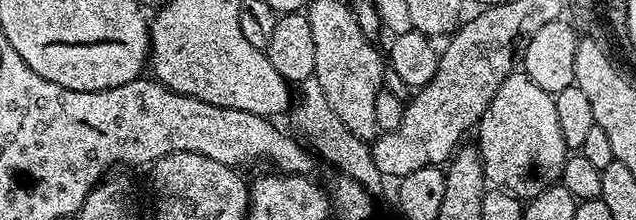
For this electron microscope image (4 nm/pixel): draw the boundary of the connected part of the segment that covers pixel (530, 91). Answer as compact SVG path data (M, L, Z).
M524 72L512 73L504 80L504 84L500 84L500 92L492 96L492 104L488 104L484 116L478 121L477 134L476 145L482 156L487 183L509 191L522 200L529 200L561 179L568 151L564 136L560 136L560 120L556 120L554 95L540 88L540 84L536 84Z

